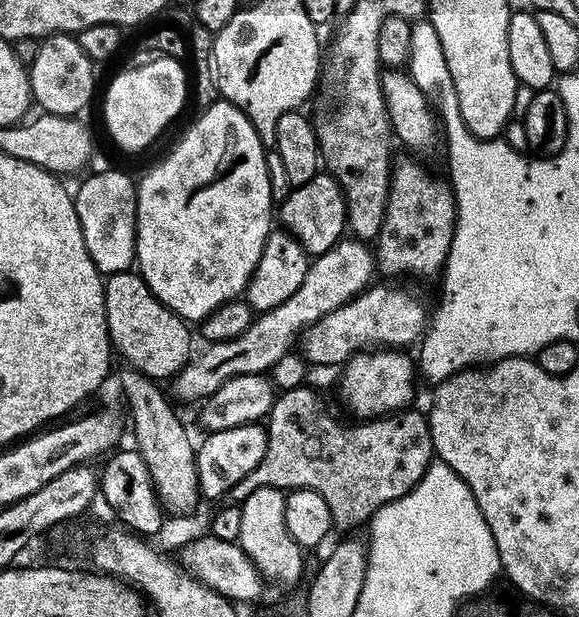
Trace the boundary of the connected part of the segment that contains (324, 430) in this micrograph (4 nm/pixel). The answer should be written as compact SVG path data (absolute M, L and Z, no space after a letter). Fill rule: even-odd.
M299 386L296 388L285 389L275 399L270 413L264 420L266 429L266 449L264 450L264 458L260 458L260 462L256 466L256 470L251 470L249 474L244 474L244 478L240 478L240 482L236 482L236 486L232 486L228 496L231 501L241 502L248 498L248 494L252 494L252 490L257 488L281 488L296 489L307 488L308 490L316 490L316 494L320 494L320 498L324 498L324 502L328 502L328 514L330 515L330 523L335 529L338 528L344 532L342 534L350 534L353 528L358 528L370 517L377 514L383 506L388 502L392 502L396 498L400 498L404 494L408 494L420 482L420 478L428 470L430 464L435 463L436 457L434 454L434 443L432 442L432 434L430 433L430 421L425 415L422 416L418 412L410 412L411 410L399 410L389 413L385 416L376 416L373 418L363 419L361 422L350 422L354 424L341 424L338 420L333 420L330 417L330 412L326 409L326 404L321 400L319 393L309 386Z

